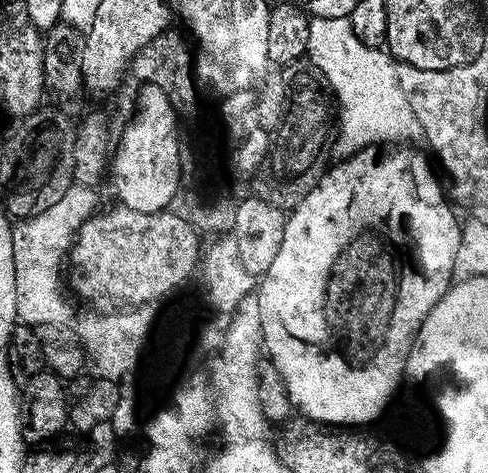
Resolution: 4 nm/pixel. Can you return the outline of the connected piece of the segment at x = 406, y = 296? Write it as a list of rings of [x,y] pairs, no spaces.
[[[398,146],[391,156],[377,156],[374,150],[363,150],[349,158],[337,161],[338,165],[327,167],[318,184],[286,217],[283,241],[272,266],[260,277],[256,288],[260,306],[260,330],[265,355],[271,360],[284,380],[284,387],[293,407],[310,420],[331,426],[370,426],[374,419],[385,410],[401,385],[406,372],[406,356],[414,347],[414,338],[418,335],[424,318],[444,298],[455,279],[454,262],[460,242],[460,220],[454,217],[455,209],[444,191],[439,173],[430,169],[425,151],[417,152],[414,146]]]

